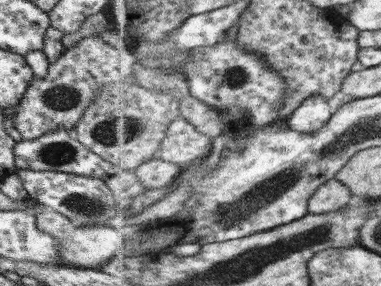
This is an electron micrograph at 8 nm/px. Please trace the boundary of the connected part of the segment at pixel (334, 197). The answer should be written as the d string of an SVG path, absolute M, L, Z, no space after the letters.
M332 179L312 196L310 214L329 214L343 210L349 205L351 198L353 198L351 188L344 182Z

